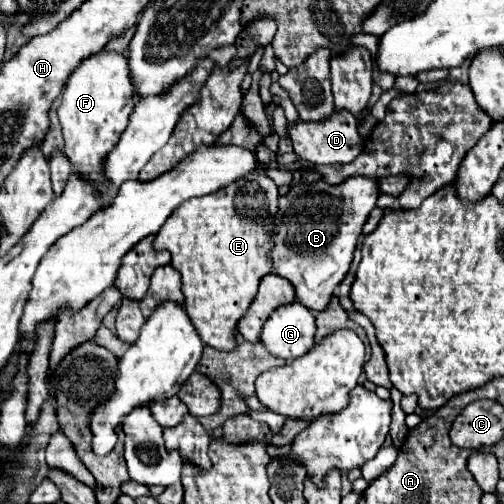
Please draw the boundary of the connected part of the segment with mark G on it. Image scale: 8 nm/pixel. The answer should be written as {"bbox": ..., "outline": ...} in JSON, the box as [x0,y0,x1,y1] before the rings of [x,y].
{"bbox":[261,302,315,362],"outline":[[[301,302],[277,308],[277,312],[273,312],[265,322],[261,342],[269,352],[273,352],[273,356],[281,356],[287,362],[303,356],[315,344],[313,312],[309,312]]]}

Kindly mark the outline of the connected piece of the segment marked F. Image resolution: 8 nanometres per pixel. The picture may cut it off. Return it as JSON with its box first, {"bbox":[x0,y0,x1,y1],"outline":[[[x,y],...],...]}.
{"bbox":[57,54,135,208],"outline":[[[93,54],[91,58],[83,60],[69,76],[61,96],[61,106],[57,112],[65,138],[63,152],[73,170],[99,192],[101,208],[107,208],[119,192],[119,188],[105,178],[101,168],[107,154],[117,146],[121,134],[125,132],[133,108],[135,100],[129,80],[129,66],[121,54]]]}

